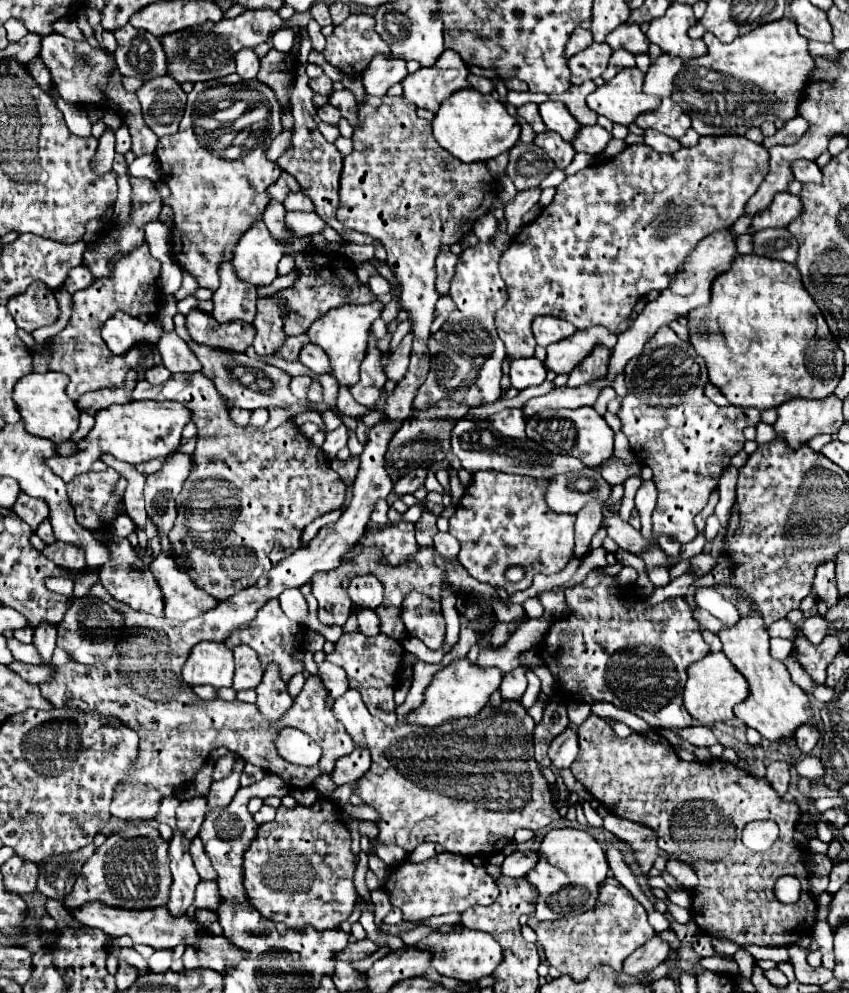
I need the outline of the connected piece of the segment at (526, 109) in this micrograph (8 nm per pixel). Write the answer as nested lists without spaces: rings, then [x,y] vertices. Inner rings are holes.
[[[533,102],[525,104],[525,106],[521,106],[521,108],[517,110],[517,114],[519,114],[521,118],[525,118],[537,134],[547,130],[547,126],[541,122],[541,116],[539,116],[539,108],[537,108],[537,104],[533,104]]]

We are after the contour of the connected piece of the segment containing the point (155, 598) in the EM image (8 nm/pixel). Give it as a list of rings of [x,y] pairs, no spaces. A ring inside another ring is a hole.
[[[113,536],[107,546],[109,546],[111,556],[109,556],[109,562],[105,562],[105,566],[99,572],[103,586],[113,594],[113,598],[129,604],[133,610],[147,612],[147,614],[153,614],[153,616],[161,616],[163,614],[163,594],[161,594],[161,588],[159,588],[159,584],[157,584],[157,580],[155,580],[155,576],[149,568],[149,562],[145,562],[137,556],[135,548],[129,544],[127,538]],[[133,562],[139,562],[137,570],[133,568],[135,566]]]

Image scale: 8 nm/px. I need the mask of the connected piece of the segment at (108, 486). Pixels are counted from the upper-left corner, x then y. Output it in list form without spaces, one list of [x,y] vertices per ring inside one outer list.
[[[113,468],[105,472],[87,472],[77,480],[67,484],[67,492],[75,510],[89,508],[87,512],[75,512],[77,522],[87,530],[107,528],[113,518],[117,518],[115,504],[121,500],[113,494],[119,474]]]

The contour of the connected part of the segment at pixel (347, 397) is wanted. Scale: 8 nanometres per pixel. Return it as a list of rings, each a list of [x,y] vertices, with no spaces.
[[[339,386],[339,398],[337,398],[337,408],[343,412],[343,414],[347,414],[347,416],[357,416],[357,414],[367,414],[369,410],[365,410],[365,408],[361,408],[361,406],[357,406],[357,402],[353,402],[353,398],[351,398],[351,392],[349,392],[349,388],[347,386]]]

